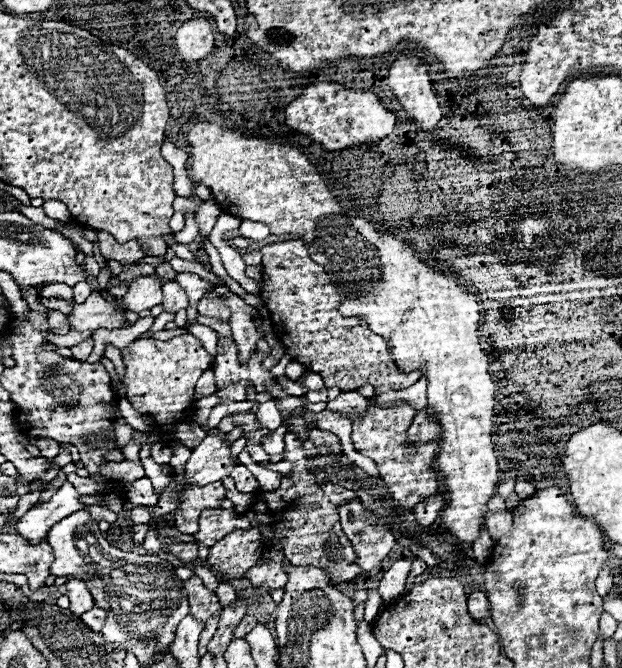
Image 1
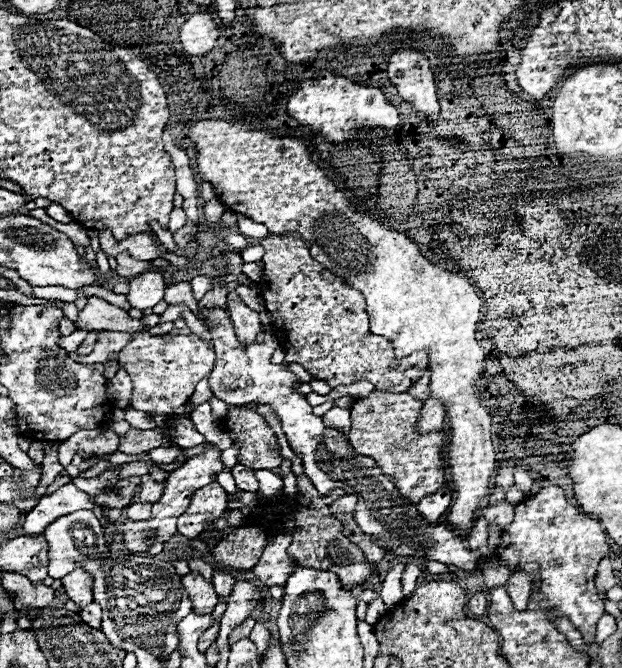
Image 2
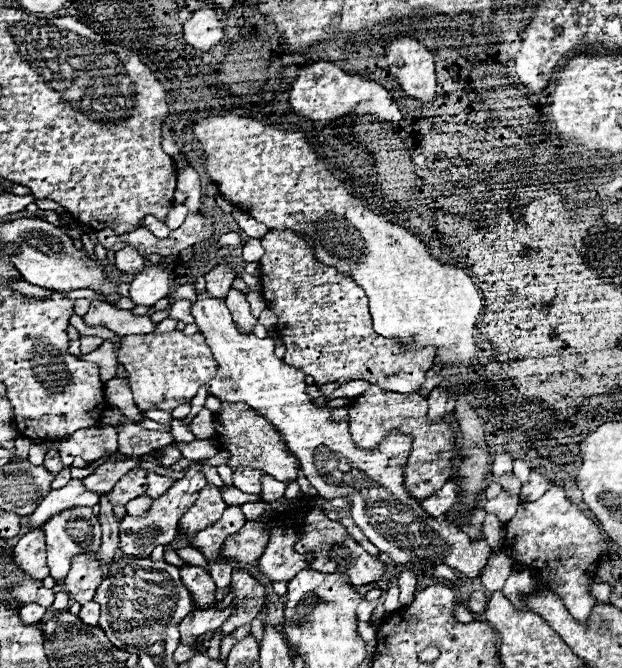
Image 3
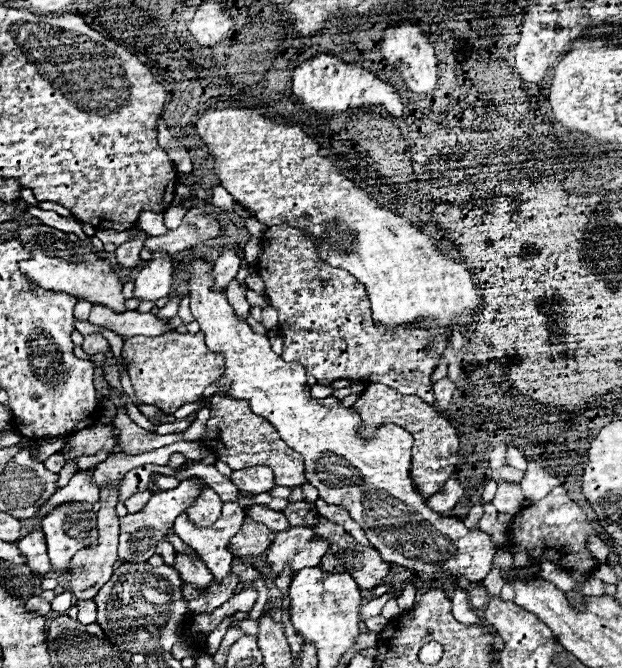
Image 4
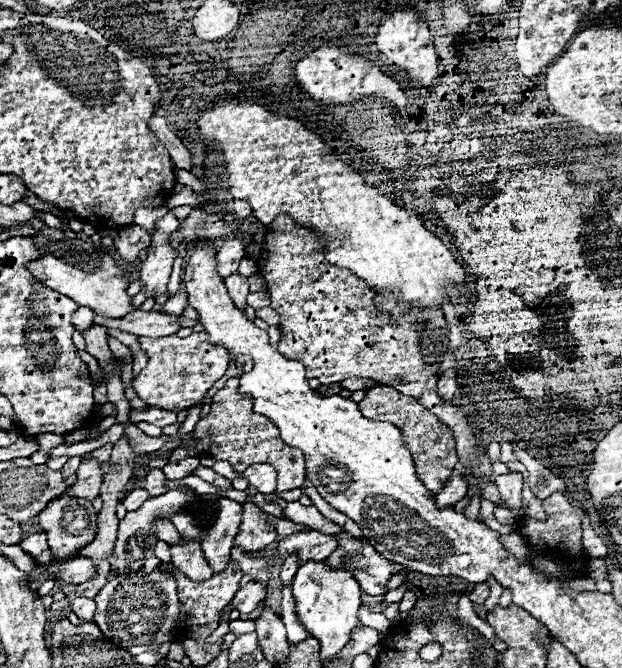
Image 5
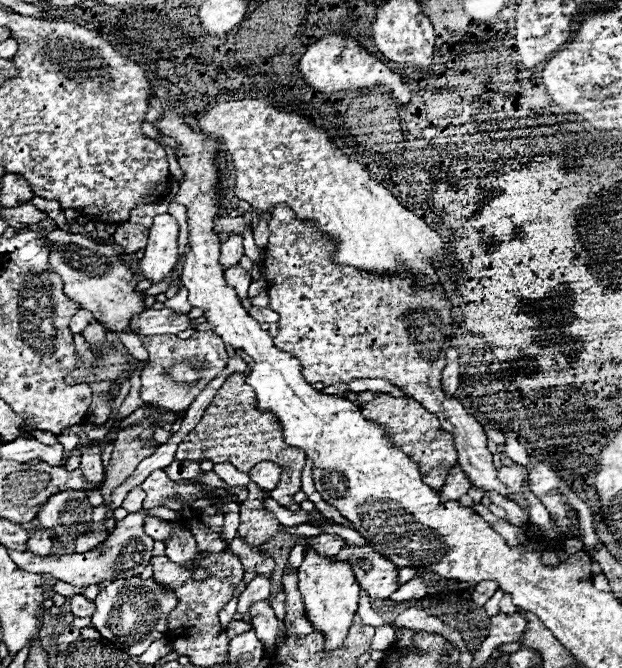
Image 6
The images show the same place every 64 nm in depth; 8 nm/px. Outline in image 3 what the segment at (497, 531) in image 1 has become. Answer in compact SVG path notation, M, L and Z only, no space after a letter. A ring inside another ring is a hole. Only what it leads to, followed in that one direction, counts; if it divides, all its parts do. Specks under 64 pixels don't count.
M500 492L496 498L488 500L484 504L484 508L488 514L496 514L500 518L500 522L508 522L516 514L520 504L522 504L522 500L518 496L510 496L508 492Z

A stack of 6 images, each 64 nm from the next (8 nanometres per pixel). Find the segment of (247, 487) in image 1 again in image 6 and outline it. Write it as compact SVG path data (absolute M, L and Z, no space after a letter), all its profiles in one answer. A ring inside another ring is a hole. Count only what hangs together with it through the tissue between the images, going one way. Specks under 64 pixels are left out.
M260 462L250 470L250 480L256 482L264 492L272 492L280 482L282 468L274 462Z

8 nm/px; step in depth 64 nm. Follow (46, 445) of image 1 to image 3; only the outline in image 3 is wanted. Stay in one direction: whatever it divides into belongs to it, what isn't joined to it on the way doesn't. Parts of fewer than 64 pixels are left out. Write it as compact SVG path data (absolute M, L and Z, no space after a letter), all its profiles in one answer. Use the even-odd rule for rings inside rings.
M48 450L48 452L46 452L44 466L46 466L46 470L50 470L50 474L54 474L54 476L64 468L64 466L62 466L62 460L60 460L58 450Z

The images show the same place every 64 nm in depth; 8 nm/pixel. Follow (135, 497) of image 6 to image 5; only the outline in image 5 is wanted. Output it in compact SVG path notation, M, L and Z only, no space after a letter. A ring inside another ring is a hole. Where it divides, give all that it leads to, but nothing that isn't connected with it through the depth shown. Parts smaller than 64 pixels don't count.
M136 488L130 494L126 494L126 498L122 500L122 504L126 506L128 512L132 512L132 510L138 510L146 500L148 500L148 492L144 488Z

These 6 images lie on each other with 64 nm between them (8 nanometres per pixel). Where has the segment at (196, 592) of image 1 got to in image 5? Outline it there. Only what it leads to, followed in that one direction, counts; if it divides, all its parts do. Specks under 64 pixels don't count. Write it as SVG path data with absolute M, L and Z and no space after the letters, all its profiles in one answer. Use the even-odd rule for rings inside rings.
M180 538L178 544L174 544L170 548L170 554L172 554L172 564L180 572L190 576L190 580L194 580L194 582L208 580L214 574L212 568L208 566L208 562L206 562L202 550L200 550L200 544L194 542L194 540Z

